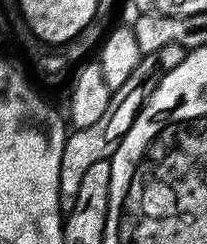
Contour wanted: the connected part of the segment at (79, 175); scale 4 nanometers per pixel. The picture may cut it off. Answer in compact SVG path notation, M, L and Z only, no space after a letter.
M168 44L166 48L158 48L158 52L143 55L138 68L134 68L134 72L130 72L130 80L126 80L126 84L122 84L122 88L113 90L112 99L105 114L102 115L102 120L98 120L90 128L72 130L65 137L60 179L58 180L61 215L67 216L74 208L74 200L78 200L78 188L82 188L82 180L88 169L94 164L111 159L113 152L120 147L120 142L126 136L126 132L130 132L130 124L134 124L140 107L152 95L152 90L160 82L161 76L167 70L178 68L178 64L182 64L185 53L184 47L178 44Z

